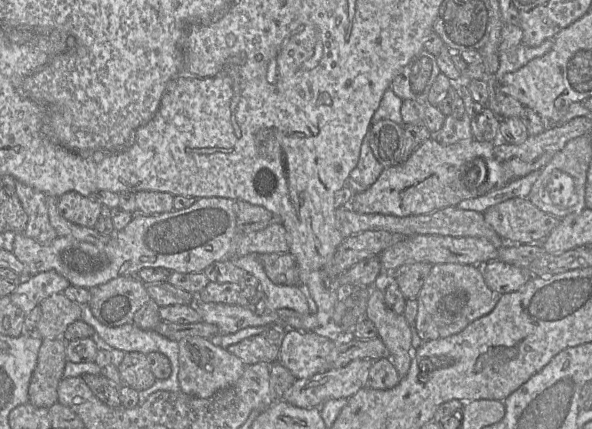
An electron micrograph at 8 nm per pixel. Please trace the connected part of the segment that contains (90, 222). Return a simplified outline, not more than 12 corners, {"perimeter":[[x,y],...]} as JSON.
{"perimeter":[[67,192],[59,214],[74,224],[94,227],[102,204],[94,196]]}

